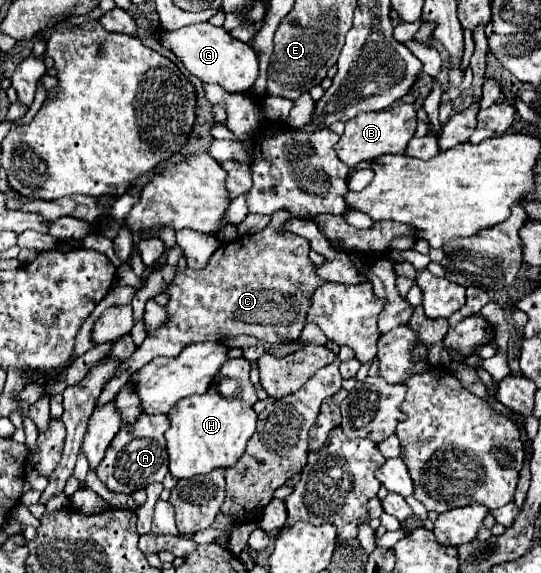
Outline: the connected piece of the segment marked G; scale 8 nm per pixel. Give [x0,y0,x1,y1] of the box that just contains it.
[160,23,258,93]

